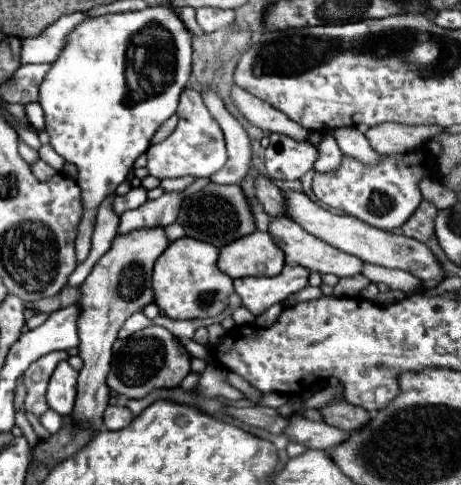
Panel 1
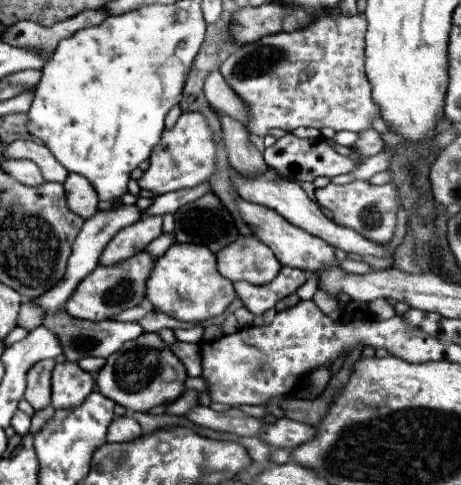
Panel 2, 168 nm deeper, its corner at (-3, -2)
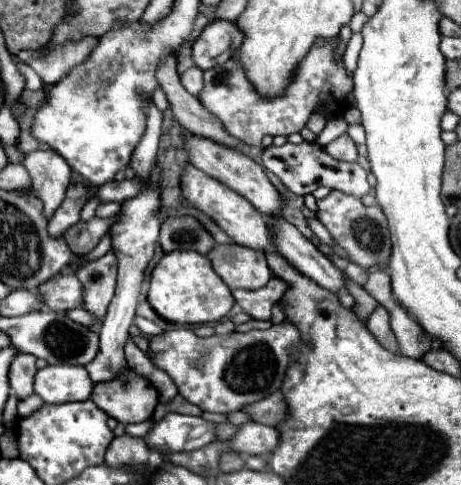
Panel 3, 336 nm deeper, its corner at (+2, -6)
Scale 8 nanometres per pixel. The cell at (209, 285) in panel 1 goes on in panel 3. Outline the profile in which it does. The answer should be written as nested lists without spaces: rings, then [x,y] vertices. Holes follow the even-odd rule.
[[[171,251],[161,257],[161,261],[151,271],[147,301],[165,321],[179,325],[215,323],[223,319],[235,305],[229,287],[213,271],[211,261],[195,251]]]

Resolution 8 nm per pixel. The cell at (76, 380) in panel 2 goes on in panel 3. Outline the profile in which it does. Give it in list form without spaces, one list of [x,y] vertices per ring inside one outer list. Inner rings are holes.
[[[47,365],[35,373],[35,393],[45,403],[87,401],[93,391],[93,381],[85,367]]]

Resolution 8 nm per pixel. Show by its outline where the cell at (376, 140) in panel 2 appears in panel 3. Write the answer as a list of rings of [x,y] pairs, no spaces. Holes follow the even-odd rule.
[[[341,135],[337,137],[335,141],[331,141],[325,151],[337,159],[337,161],[357,161],[357,149],[355,149],[355,143],[347,137],[347,135]]]

